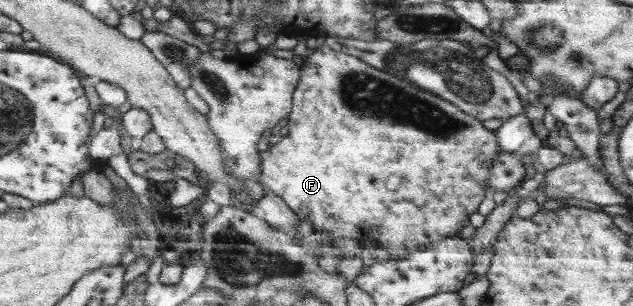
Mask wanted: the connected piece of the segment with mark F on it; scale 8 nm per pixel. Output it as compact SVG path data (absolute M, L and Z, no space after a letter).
M326 44L314 49L314 52L310 53L301 65L300 79L293 93L292 109L288 118L288 134L278 143L269 145L266 151L259 153L260 186L281 197L286 202L286 206L294 211L301 221L312 222L314 232L328 233L338 238L372 237L382 248L390 252L391 257L404 258L426 244L439 242L448 236L456 236L460 229L464 229L470 223L470 215L476 211L476 207L482 203L486 195L490 167L499 157L496 137L490 133L490 130L484 129L480 125L481 121L478 121L475 116L468 115L468 112L434 92L412 84L410 80L374 68L355 56L347 55L344 51L334 51L326 47Z

